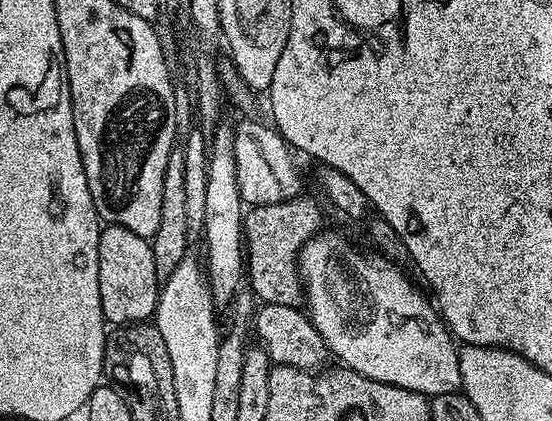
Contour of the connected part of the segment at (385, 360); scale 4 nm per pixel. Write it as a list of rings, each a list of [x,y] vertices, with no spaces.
[[[323,229],[314,235],[306,244],[303,245],[302,251],[298,254],[298,275],[302,279],[302,289],[304,292],[304,307],[310,316],[310,320],[316,325],[320,337],[324,337],[326,350],[331,356],[334,355],[339,359],[343,368],[352,370],[358,375],[368,377],[372,381],[380,381],[388,385],[396,385],[400,389],[415,391],[427,397],[452,393],[453,391],[462,391],[462,378],[460,377],[460,361],[458,360],[458,347],[453,335],[450,334],[445,323],[442,322],[442,316],[435,304],[428,298],[427,292],[421,286],[417,287],[412,280],[406,276],[407,272],[396,264],[391,263],[385,256],[379,253],[365,255],[358,247],[353,247],[344,236],[338,231],[329,231]]]

